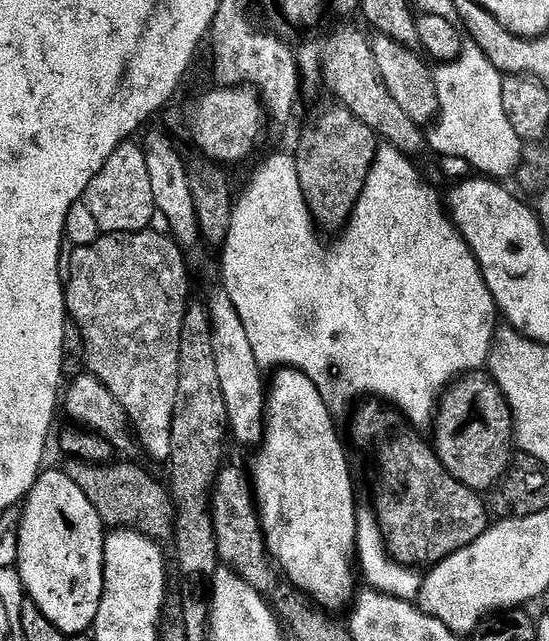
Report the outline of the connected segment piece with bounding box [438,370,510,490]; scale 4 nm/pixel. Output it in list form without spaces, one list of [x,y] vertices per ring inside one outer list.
[[[477,370],[465,375],[463,378],[457,379],[455,383],[451,385],[447,395],[443,397],[442,403],[438,408],[441,417],[444,415],[446,419],[452,420],[448,424],[448,428],[452,434],[460,432],[460,422],[476,420],[476,432],[470,434],[472,442],[476,444],[476,454],[472,454],[472,450],[466,452],[466,450],[458,444],[458,434],[453,435],[450,442],[446,442],[446,444],[442,446],[439,445],[438,448],[438,455],[441,462],[444,463],[446,471],[451,474],[455,480],[460,480],[464,484],[467,484],[469,488],[477,490],[485,490],[484,488],[491,489],[494,486],[494,478],[498,478],[498,474],[501,474],[500,470],[502,470],[502,468],[510,468],[510,465],[506,463],[506,456],[488,456],[490,450],[492,450],[492,444],[494,444],[492,426],[486,426],[482,420],[478,419],[478,416],[492,414],[494,408],[502,406],[502,402],[488,402],[490,396],[496,396],[499,392],[500,388],[496,384],[496,381],[485,375],[483,371]]]

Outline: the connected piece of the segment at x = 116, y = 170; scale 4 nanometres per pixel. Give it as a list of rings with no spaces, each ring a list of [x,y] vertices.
[[[125,142],[116,147],[114,154],[106,158],[102,170],[98,170],[82,197],[82,204],[88,207],[93,222],[104,234],[146,232],[153,227],[152,219],[158,216],[146,154],[139,143],[132,143],[136,142]]]

